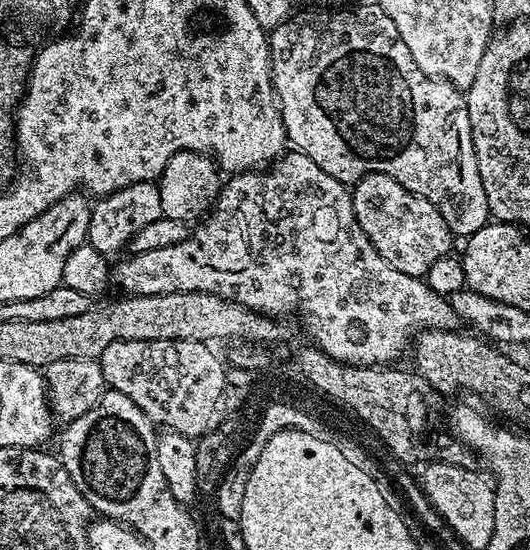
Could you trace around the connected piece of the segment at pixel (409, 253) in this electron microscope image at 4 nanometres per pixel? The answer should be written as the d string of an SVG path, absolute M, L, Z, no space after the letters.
M368 173L363 180L353 185L352 195L354 213L359 226L362 227L364 234L370 239L377 252L396 270L409 276L422 278L425 277L428 266L432 266L432 262L436 262L436 258L451 255L452 230L444 222L440 210L436 210L436 206L432 206L432 202L404 190L404 186L400 186L400 182L396 182L388 174Z

